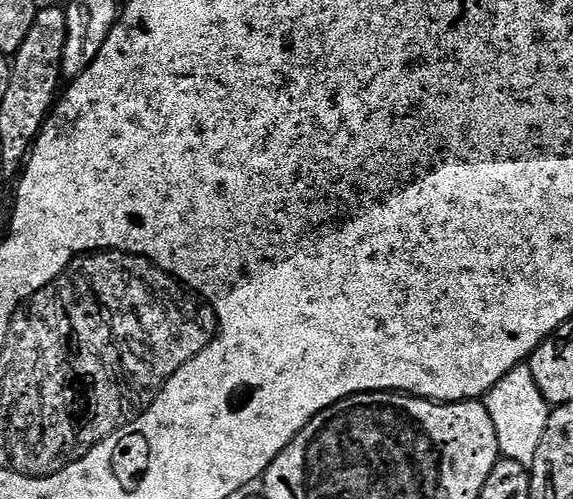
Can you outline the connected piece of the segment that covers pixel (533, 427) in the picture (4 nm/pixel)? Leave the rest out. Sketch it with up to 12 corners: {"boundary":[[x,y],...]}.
{"boundary":[[529,365],[483,399],[501,455],[532,468],[551,410]]}

